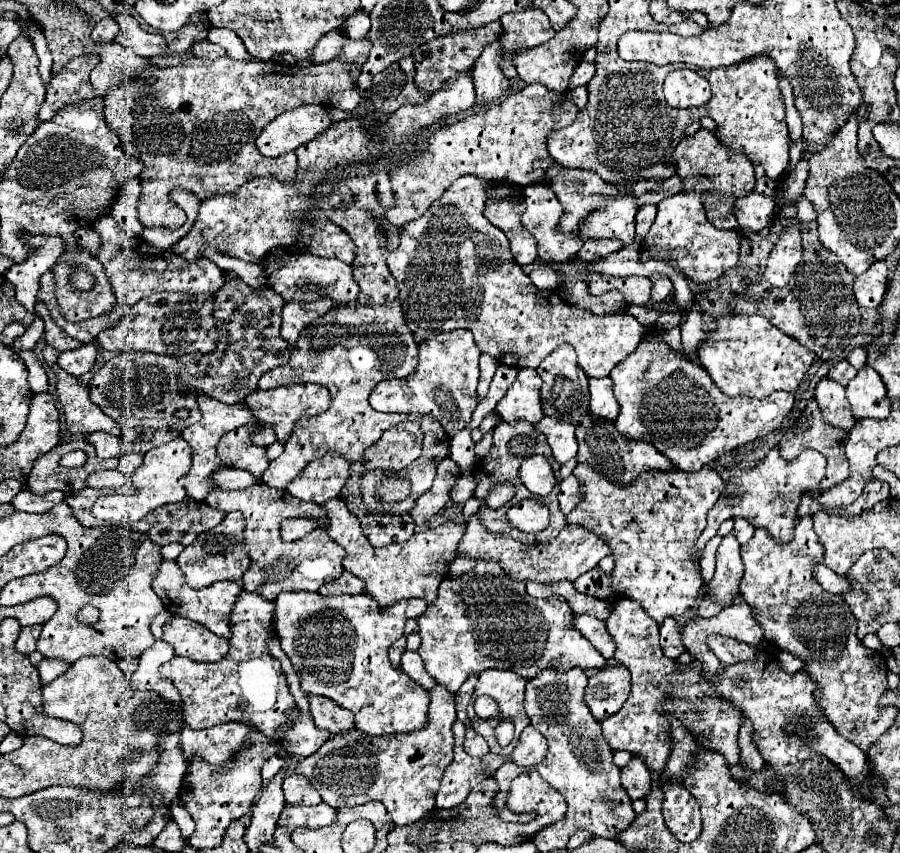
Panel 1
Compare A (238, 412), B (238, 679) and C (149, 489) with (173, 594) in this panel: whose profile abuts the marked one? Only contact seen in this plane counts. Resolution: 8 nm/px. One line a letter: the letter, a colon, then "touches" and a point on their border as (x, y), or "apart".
A: apart
B: touches (230, 614)
C: apart

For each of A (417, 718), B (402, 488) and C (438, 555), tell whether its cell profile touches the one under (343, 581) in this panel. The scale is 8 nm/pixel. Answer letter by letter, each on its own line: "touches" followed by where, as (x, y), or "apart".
A: touches (340, 594)
B: apart
C: touches (357, 577)

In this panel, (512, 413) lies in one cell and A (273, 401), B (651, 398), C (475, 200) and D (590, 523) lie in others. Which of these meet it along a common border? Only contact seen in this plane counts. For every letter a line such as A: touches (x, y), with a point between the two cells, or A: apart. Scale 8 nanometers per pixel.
A: apart
B: apart
C: touches (527, 367)
D: apart

